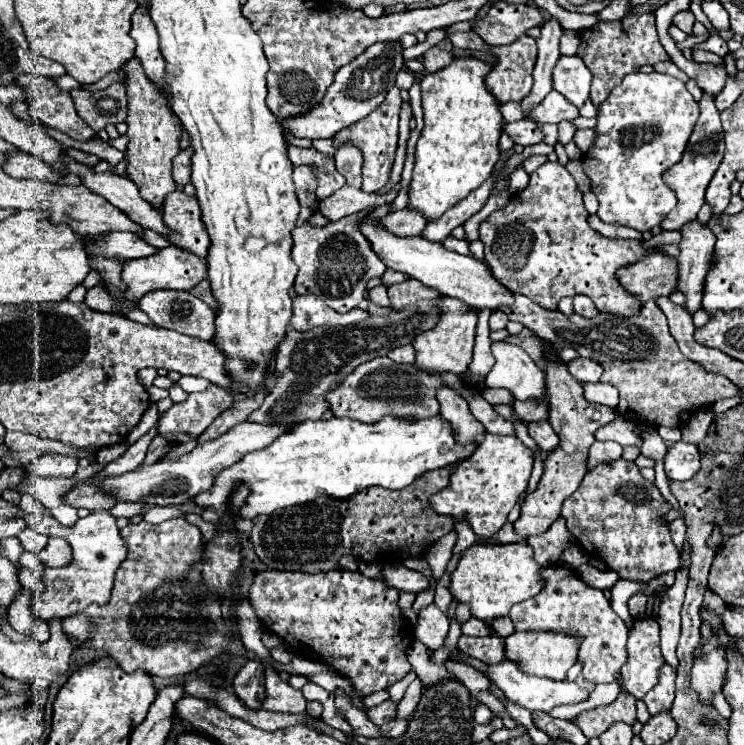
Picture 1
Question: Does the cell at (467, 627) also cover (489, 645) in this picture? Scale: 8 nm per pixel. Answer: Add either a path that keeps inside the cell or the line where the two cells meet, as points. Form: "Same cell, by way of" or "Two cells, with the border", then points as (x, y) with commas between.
Two cells, with the border (462, 634), (473, 637), (484, 637), (491, 636), (494, 634)

